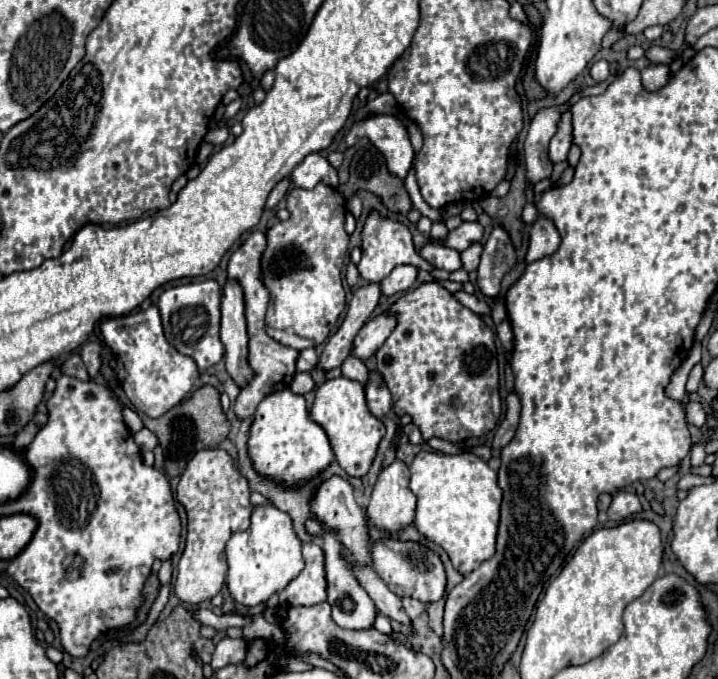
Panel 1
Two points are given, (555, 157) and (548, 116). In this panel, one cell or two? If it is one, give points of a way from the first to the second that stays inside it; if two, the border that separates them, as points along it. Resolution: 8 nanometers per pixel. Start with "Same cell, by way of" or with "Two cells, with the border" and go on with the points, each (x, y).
Two cells, with the border (554, 164), (550, 161), (549, 143), (554, 134), (557, 133), (561, 117), (566, 112), (570, 112)

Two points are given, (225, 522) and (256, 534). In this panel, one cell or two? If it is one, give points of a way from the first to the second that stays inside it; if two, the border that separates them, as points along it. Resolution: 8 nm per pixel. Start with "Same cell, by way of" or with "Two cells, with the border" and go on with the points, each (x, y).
Two cells, with the border (226, 583), (227, 573), (229, 570), (229, 564), (226, 556), (227, 543), (235, 533), (246, 531), (249, 528), (250, 518), (253, 514), (254, 507)

